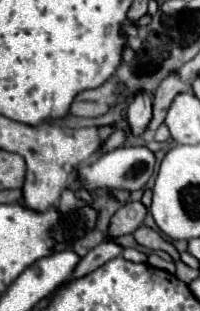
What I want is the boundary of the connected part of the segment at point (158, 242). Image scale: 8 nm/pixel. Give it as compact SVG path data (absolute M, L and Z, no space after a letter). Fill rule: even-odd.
M138 227L134 233L134 239L136 239L136 243L138 245L142 245L142 247L146 247L146 249L162 249L162 251L166 251L166 253L170 253L172 255L172 259L176 261L176 265L180 267L182 265L182 261L178 259L178 253L176 253L176 249L160 235L160 233L156 233L156 231L152 231L150 227Z

